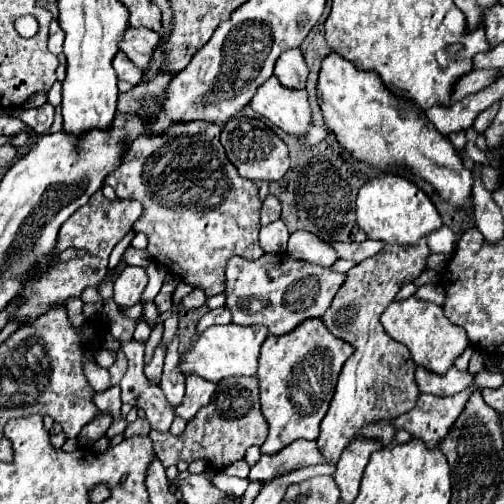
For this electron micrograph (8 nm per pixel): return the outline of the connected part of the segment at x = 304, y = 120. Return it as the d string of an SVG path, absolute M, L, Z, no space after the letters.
M275 76L257 88L251 100L251 108L281 130L295 136L305 134L307 126L311 124L307 90L287 88Z

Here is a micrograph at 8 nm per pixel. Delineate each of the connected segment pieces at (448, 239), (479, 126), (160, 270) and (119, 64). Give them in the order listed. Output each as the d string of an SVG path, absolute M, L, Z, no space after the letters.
M443 226L439 232L433 232L428 236L428 246L431 254L449 255L455 248L455 234Z
M493 104L493 106L491 106L491 108L487 108L485 112L479 112L479 116L477 116L477 118L475 118L475 122L473 122L473 130L475 130L475 132L479 132L479 134L483 134L483 132L491 126L491 122L495 120L497 110L499 110L499 104Z
M151 262L147 266L147 274L149 274L149 284L147 284L147 288L145 288L143 296L141 296L141 304L147 304L147 302L153 302L155 300L157 292L161 290L161 284L163 284L163 278L165 278L167 270L161 264Z
M119 52L113 60L113 68L119 76L119 80L125 80L125 82L131 82L131 84L139 84L141 82L141 76L143 72L139 72L139 68L135 68L135 64L131 64L131 60L127 58L127 54Z

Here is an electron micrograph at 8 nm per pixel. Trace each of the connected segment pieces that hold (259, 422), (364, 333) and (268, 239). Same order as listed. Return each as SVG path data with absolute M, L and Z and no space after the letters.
M227 378L217 384L217 390L207 406L203 406L193 420L187 422L187 428L181 436L173 438L171 432L149 432L153 440L153 450L163 462L163 466L177 464L181 460L193 462L205 458L209 466L223 470L235 460L245 458L245 450L253 444L263 444L267 438L267 420L261 414L259 406L259 388L257 378Z
M427 240L415 248L399 248L397 244L385 246L375 256L355 264L345 274L345 282L337 290L331 308L323 314L327 328L355 346L355 352L343 366L335 396L329 410L321 422L321 434L315 440L325 462L335 466L341 452L349 442L361 432L363 426L375 424L379 420L393 420L415 406L419 390L415 388L413 370L415 362L409 356L407 346L387 336L383 324L379 322L383 310L393 302L395 294L403 284L413 282L425 268L425 258L429 256Z
M283 220L271 222L269 226L261 228L259 244L267 254L283 254L287 248L287 240L289 240L289 232Z

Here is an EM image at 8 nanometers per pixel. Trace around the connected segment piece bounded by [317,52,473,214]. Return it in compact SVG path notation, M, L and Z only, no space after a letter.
M331 52L321 64L317 94L319 94L319 106L323 110L325 126L335 132L339 144L345 150L349 150L355 160L365 162L369 166L379 166L379 168L393 166L393 164L405 166L411 174L415 174L417 178L431 184L437 190L437 194L441 196L441 200L449 202L453 208L457 208L465 214L473 214L473 196L471 196L473 174L471 174L471 170L465 168L461 154L455 150L455 146L451 144L451 140L447 136L439 134L433 128L433 124L427 124L425 114L419 112L419 108L415 104L391 94L391 90L385 88L381 76L377 72L359 70L359 68L355 68L355 64L351 64L343 56Z

